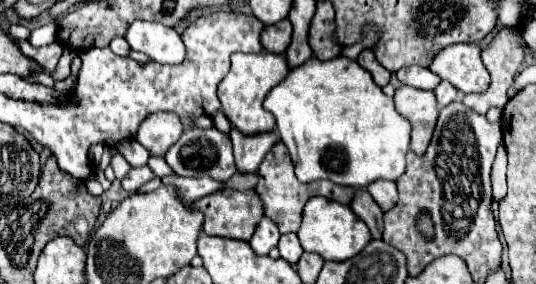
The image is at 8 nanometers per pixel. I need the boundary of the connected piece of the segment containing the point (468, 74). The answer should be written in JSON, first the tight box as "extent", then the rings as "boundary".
{"extent":[430,44,490,94],"boundary":[[[454,44],[444,48],[432,60],[430,70],[464,94],[486,92],[490,86],[490,74],[482,64],[476,44]]]}

